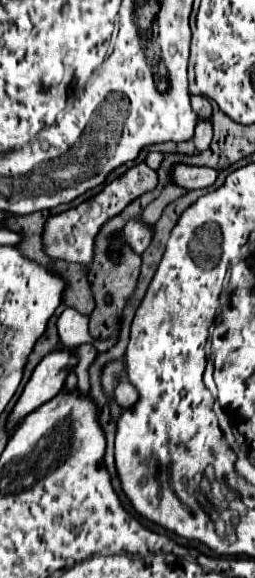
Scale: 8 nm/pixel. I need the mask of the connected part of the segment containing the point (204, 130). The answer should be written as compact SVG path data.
M198 121L194 130L193 142L195 144L195 151L193 155L203 153L209 147L209 141L213 137L212 123L205 123L205 121Z

